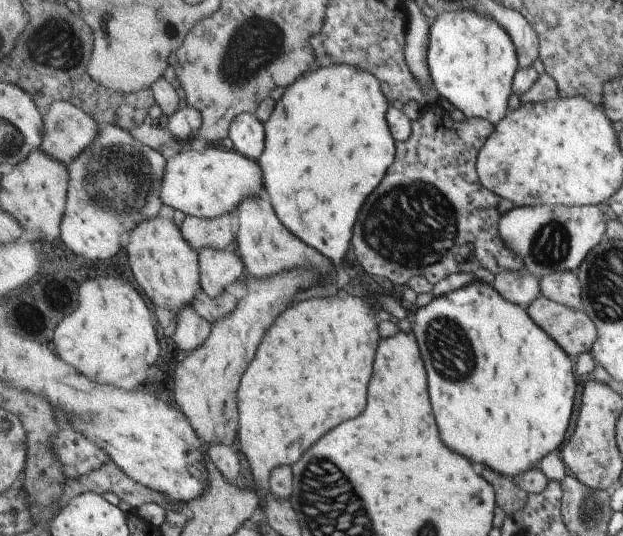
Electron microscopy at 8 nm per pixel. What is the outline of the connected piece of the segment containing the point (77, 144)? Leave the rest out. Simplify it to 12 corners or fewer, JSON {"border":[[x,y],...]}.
{"border":[[68,101],[44,114],[40,150],[63,165],[94,145],[95,114]]}

